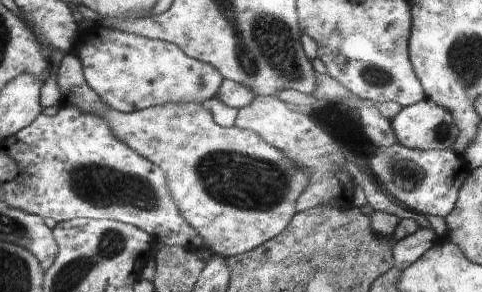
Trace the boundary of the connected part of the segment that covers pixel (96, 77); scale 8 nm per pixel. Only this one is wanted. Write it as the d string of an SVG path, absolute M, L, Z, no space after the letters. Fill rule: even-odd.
M98 23L82 27L73 47L71 50L81 59L86 81L91 89L94 89L109 107L123 113L131 113L165 103L210 103L224 80L213 65L185 55L180 47L171 42L121 33L121 31L101 27Z

